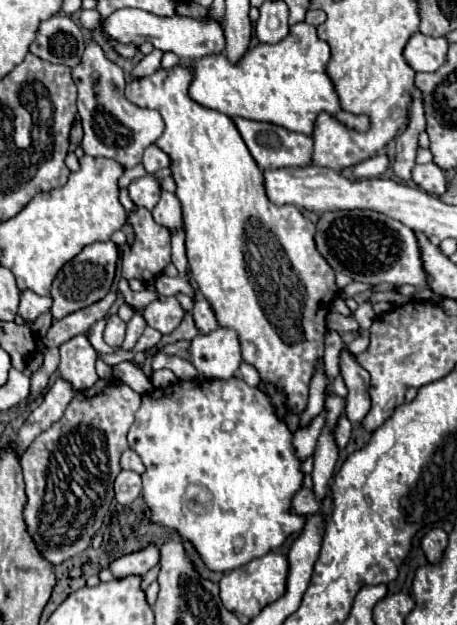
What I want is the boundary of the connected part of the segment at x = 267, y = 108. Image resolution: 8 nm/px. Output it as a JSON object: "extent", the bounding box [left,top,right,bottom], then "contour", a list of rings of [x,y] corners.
{"extent":[190,21,370,135],"contour":[[[302,21],[302,23],[292,25],[290,33],[280,43],[276,43],[276,45],[262,43],[262,45],[256,45],[254,49],[250,49],[240,59],[238,65],[228,63],[224,53],[198,59],[192,65],[194,79],[190,83],[190,97],[196,103],[200,103],[200,105],[204,105],[208,109],[220,111],[220,113],[224,113],[228,117],[244,117],[244,119],[252,119],[252,121],[268,121],[268,123],[280,125],[280,127],[284,127],[288,131],[296,131],[296,133],[304,133],[304,135],[312,135],[314,125],[316,125],[316,117],[322,111],[330,113],[342,125],[364,133],[370,127],[370,117],[368,115],[354,115],[354,113],[348,113],[348,111],[342,109],[340,99],[338,99],[336,89],[334,89],[334,83],[328,77],[328,73],[326,73],[330,57],[332,57],[330,47],[328,47],[328,43],[324,43],[318,37],[316,27]]]}

